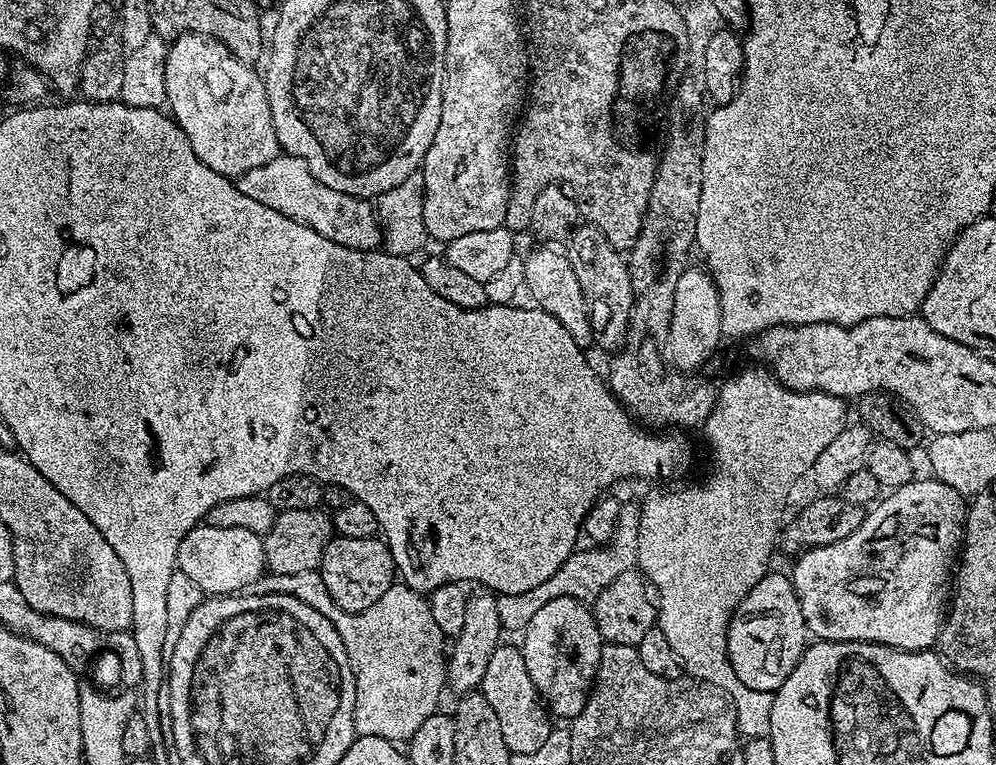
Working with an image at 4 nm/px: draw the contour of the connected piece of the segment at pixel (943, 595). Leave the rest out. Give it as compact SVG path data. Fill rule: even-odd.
M913 478L909 484L903 484L895 489L888 497L885 495L869 511L864 518L864 524L850 534L850 538L842 538L833 544L827 544L821 548L809 548L795 557L796 565L790 571L790 579L798 602L802 606L804 626L809 633L813 632L816 640L833 640L834 642L870 642L871 644L885 644L891 648L901 648L907 652L922 652L931 649L940 639L940 630L946 615L946 601L950 596L950 573L958 560L958 553L962 548L964 539L964 518L966 515L966 500L958 490L944 485L935 478L920 480Z

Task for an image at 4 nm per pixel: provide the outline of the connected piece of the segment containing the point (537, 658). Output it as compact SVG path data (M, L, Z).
M569 596L554 598L546 602L530 618L522 630L522 651L526 670L539 692L540 699L553 717L577 716L586 706L592 681L596 678L602 641L591 607L585 601Z

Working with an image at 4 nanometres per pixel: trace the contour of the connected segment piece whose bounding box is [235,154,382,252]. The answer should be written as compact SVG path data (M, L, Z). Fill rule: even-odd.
M287 154L275 156L266 162L266 166L246 170L246 174L235 181L235 186L246 194L246 198L254 198L254 202L262 202L262 206L270 206L270 210L278 210L278 214L286 214L286 218L310 226L310 230L318 230L318 234L322 234L322 238L330 238L330 242L363 252L381 247L381 226L375 207L365 197L342 194L342 190L322 186L322 182L310 174L302 158Z

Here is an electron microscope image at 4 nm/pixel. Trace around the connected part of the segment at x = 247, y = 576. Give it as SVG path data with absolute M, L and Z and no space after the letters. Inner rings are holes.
M203 522L189 530L178 546L176 567L191 578L201 593L208 596L230 596L251 589L266 572L264 537L254 530L238 530L238 526L210 526Z

